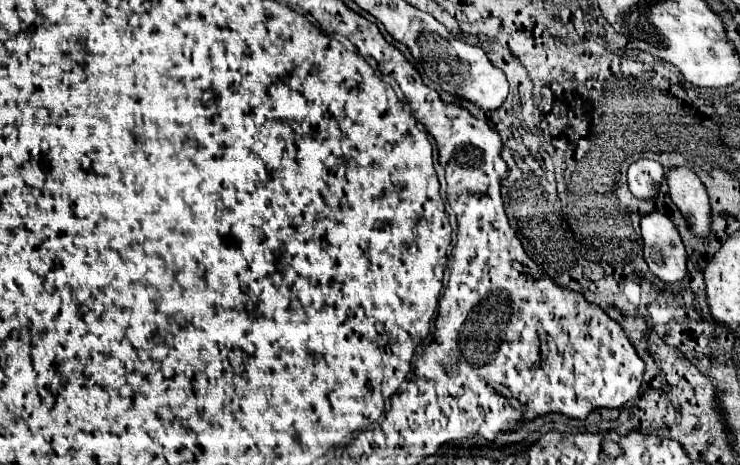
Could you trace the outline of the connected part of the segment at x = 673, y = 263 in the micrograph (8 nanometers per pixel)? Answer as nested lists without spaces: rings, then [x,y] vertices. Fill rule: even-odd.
[[[657,209],[645,213],[641,217],[641,237],[649,271],[663,283],[681,281],[687,271],[687,255],[673,221]]]

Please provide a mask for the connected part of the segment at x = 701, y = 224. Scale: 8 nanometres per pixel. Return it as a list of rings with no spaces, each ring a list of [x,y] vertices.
[[[685,165],[665,169],[665,181],[669,185],[669,195],[673,203],[679,207],[691,229],[699,235],[709,233],[709,195],[701,183],[701,179]]]

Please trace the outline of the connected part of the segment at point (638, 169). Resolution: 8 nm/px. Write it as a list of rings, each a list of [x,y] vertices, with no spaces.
[[[639,159],[627,169],[627,185],[639,199],[653,199],[657,185],[663,181],[663,167],[653,159]]]

